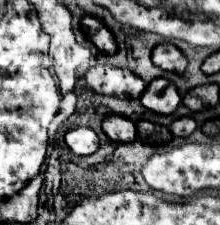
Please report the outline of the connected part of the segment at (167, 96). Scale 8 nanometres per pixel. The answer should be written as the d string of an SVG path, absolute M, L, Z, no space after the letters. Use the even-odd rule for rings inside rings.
M157 78L153 80L147 90L143 92L141 96L141 104L155 112L155 114L161 114L161 116L167 116L167 114L173 114L177 110L177 106L181 104L181 96L177 92L177 88L165 80L165 78Z

